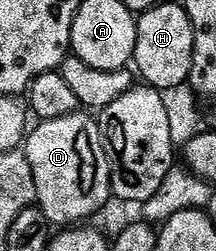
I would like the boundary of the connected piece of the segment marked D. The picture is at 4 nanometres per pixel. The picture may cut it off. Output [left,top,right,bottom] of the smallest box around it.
[25,110,112,226]

